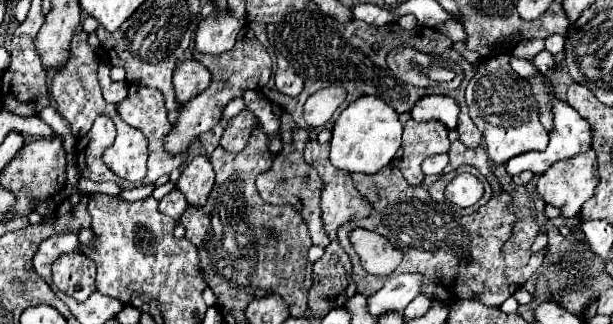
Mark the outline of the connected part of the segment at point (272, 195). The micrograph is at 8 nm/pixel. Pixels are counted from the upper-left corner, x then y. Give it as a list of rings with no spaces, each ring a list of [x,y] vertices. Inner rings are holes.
[[[286,111],[286,119],[280,119],[280,121],[282,121],[282,125],[280,125],[282,151],[276,155],[272,169],[268,173],[260,173],[260,177],[256,179],[258,193],[264,201],[268,201],[272,205],[282,205],[282,203],[294,205],[300,213],[304,213],[302,217],[308,223],[312,243],[318,247],[326,247],[330,241],[328,241],[328,235],[324,233],[324,221],[320,221],[320,193],[324,189],[324,181],[320,181],[320,175],[316,173],[316,169],[312,169],[302,157],[304,145],[310,141],[308,131],[296,127],[296,123],[288,111]]]

